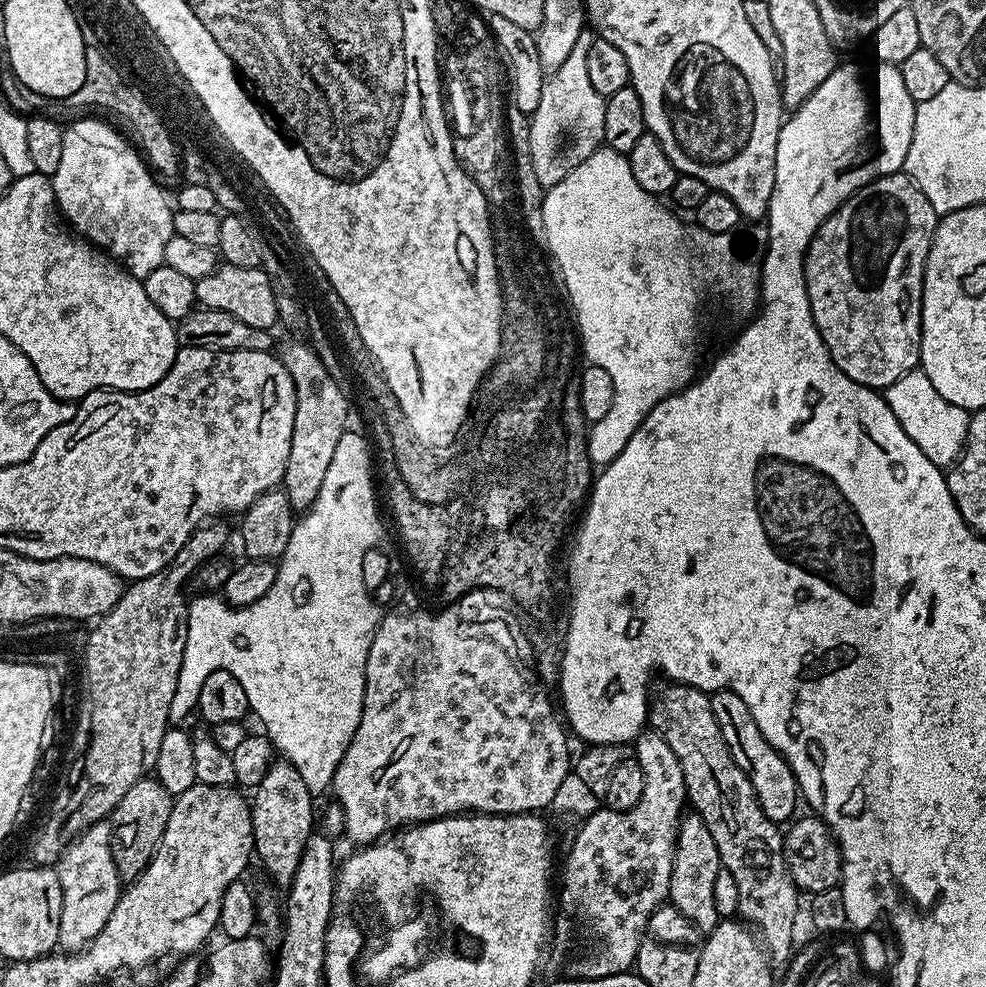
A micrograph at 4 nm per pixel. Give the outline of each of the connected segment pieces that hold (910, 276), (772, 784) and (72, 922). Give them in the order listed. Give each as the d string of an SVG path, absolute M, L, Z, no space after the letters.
M897 174L879 176L865 188L859 188L817 230L804 255L804 281L822 342L826 342L833 362L846 378L883 390L919 365L924 267L937 223L938 214L926 194L907 174Z
M727 690L711 693L714 718L718 718L718 727L722 729L722 738L726 738L726 746L730 746L730 754L734 754L734 762L742 766L742 774L750 778L750 786L754 786L754 794L762 806L762 814L778 825L791 821L797 815L798 789L796 779L790 766L782 758L782 754L758 730L758 722L754 722L754 714L750 714L750 706L738 698L738 694Z
M111 823L92 824L72 841L54 865L58 886L62 886L62 922L58 922L58 948L61 953L80 952L94 942L118 904L122 881L114 866L111 837Z

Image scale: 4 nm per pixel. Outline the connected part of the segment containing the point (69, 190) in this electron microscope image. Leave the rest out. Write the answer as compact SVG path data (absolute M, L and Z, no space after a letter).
M76 120L72 125L67 125L67 127L64 128L62 158L58 161L58 170L50 179L52 181L52 189L56 195L56 207L59 208L61 217L63 217L79 235L83 236L85 240L95 244L97 248L107 252L113 260L123 264L124 267L128 269L129 274L137 278L143 278L150 274L150 270L158 270L165 264L164 255L166 254L166 244L170 242L175 233L174 222L172 221L174 208L170 203L169 197L167 200L167 198L164 197L163 190L156 185L157 177L150 171L145 157L141 155L135 147L133 148L134 149L132 149L110 125L103 124L100 120Z

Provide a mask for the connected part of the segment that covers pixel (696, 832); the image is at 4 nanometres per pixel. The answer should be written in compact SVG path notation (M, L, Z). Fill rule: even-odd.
M695 814L685 815L676 835L674 866L666 896L704 934L711 932L722 919L714 906L714 878L721 867L720 855L714 846L714 838L710 838L710 830L706 830L706 822L702 822L702 818Z

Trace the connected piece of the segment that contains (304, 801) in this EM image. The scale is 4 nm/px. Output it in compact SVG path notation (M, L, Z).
M283 758L273 759L272 765L266 770L266 778L258 782L250 796L252 810L252 847L255 859L260 859L268 876L276 884L287 886L292 883L294 870L298 870L298 862L302 862L302 850L306 850L306 842L314 834L312 828L312 804L314 798L310 790L306 790L306 782L302 782L298 770L288 760Z

